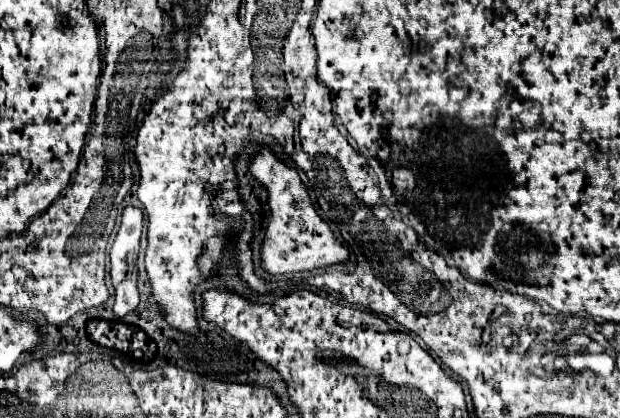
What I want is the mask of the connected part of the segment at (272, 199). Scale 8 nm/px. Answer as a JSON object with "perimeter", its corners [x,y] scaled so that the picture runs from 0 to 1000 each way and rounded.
{"perimeter":[[[424,354],[410,373],[402,392],[402,411],[434,459],[434,493],[437,522],[427,560],[427,579],[421,589],[424,641],[437,656],[460,656],[460,651],[485,651],[485,646],[508,646],[537,632],[550,632],[563,617],[563,598],[540,574],[527,531],[515,522],[508,493],[498,478],[498,464],[479,416],[476,402],[460,397],[447,383],[437,359]]]}

